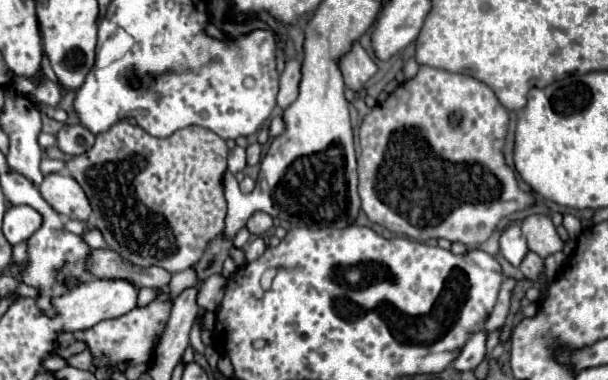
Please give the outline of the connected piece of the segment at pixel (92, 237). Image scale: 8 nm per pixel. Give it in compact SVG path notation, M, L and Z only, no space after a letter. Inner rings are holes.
M94 228L94 230L88 230L88 232L84 232L84 236L82 236L86 242L88 242L88 246L90 248L108 248L108 244L104 242L104 238L102 238L102 234Z

